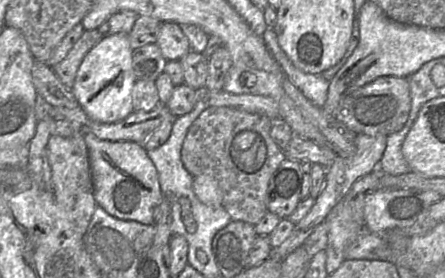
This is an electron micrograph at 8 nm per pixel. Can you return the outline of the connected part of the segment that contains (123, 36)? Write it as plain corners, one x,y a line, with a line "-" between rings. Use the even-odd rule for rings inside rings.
107,33
84,57
71,90
91,119
116,123
134,112
132,89
136,78
132,68
132,54
127,33

